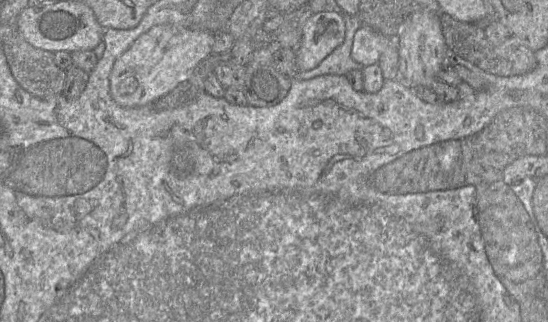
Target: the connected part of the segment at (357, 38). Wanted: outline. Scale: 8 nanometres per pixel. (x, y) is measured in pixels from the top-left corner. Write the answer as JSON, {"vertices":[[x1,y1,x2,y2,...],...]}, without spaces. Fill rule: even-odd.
{"vertices":[[361,26,353,38,351,57,362,67,376,64,389,43,389,37]]}

